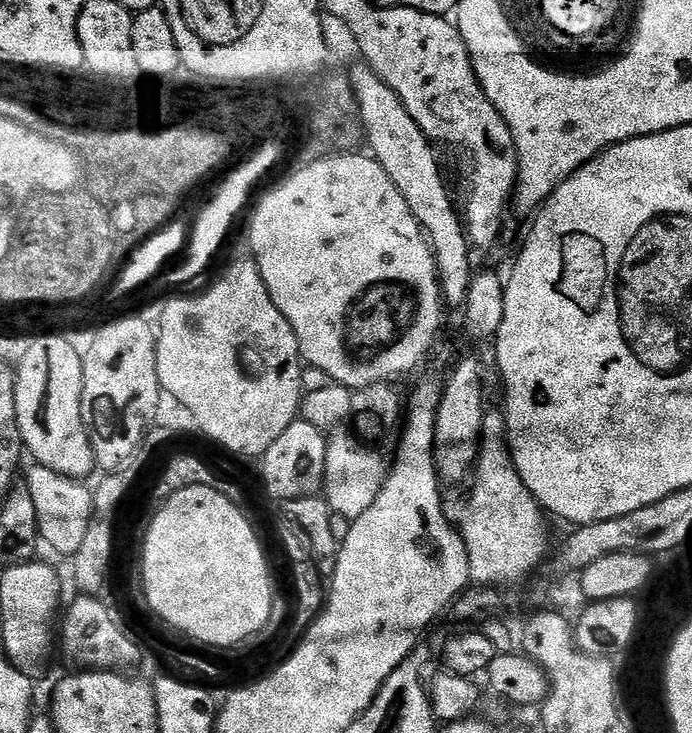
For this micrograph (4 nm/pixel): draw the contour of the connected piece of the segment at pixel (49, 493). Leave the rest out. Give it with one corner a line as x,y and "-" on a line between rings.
33,463
30,466
24,482
37,511
41,541
45,545
49,544
60,556
75,557
78,546
82,546
86,539
86,530
90,530
93,489
87,488
87,483
72,480
41,464

